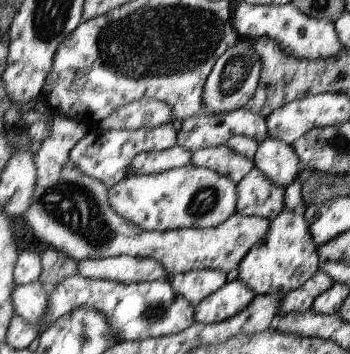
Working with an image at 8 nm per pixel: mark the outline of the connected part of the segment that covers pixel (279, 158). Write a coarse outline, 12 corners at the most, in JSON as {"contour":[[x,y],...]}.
{"contour":[[272,136],[253,160],[284,189],[299,174],[293,146]]}

